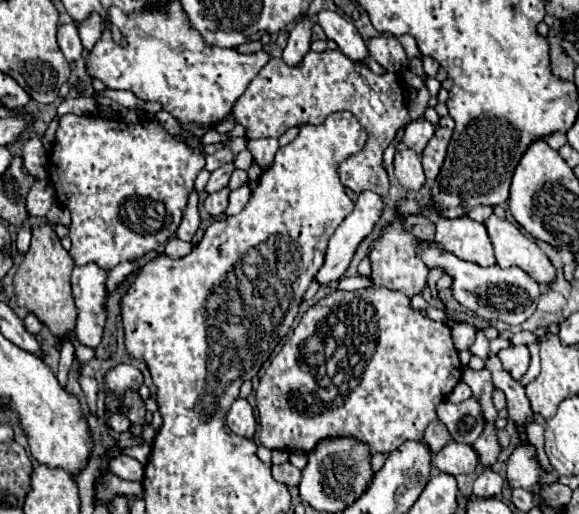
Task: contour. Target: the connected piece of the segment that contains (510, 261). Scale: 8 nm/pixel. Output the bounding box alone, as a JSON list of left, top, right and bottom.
[484,214,556,284]

